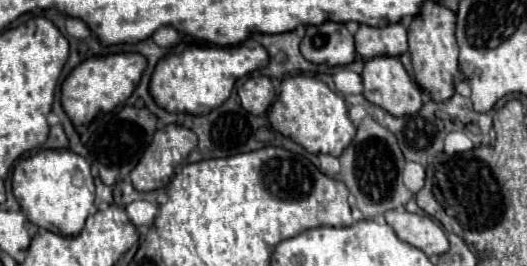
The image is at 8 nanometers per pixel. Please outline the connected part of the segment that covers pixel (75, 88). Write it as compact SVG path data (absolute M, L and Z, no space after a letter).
M113 53L113 55L95 55L77 65L71 75L65 79L61 89L61 103L73 125L87 125L99 113L109 113L131 97L135 91L147 59L141 53Z

